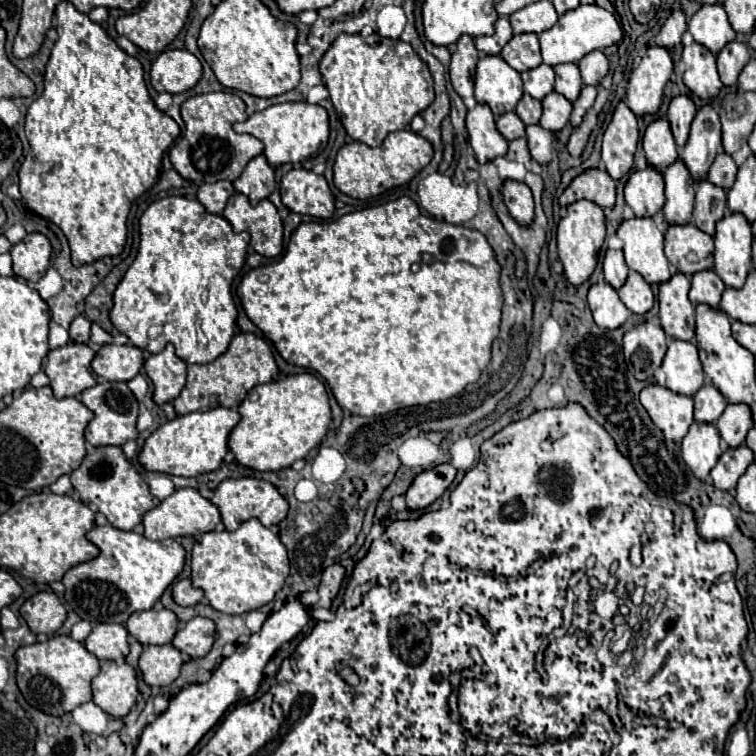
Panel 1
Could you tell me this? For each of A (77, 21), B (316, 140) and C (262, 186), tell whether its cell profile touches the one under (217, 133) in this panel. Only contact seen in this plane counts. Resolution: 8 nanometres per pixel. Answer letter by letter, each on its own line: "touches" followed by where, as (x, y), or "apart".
A: touches (173, 142)
B: touches (247, 132)
C: touches (246, 165)

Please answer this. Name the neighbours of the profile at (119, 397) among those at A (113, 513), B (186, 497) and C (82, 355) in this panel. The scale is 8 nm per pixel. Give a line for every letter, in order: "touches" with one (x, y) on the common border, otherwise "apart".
A: touches (108, 445)
B: apart
C: touches (88, 387)

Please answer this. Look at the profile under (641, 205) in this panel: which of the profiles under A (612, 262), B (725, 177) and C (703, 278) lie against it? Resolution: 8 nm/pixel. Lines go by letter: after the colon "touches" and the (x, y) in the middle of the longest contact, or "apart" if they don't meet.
A: apart
B: apart
C: apart

